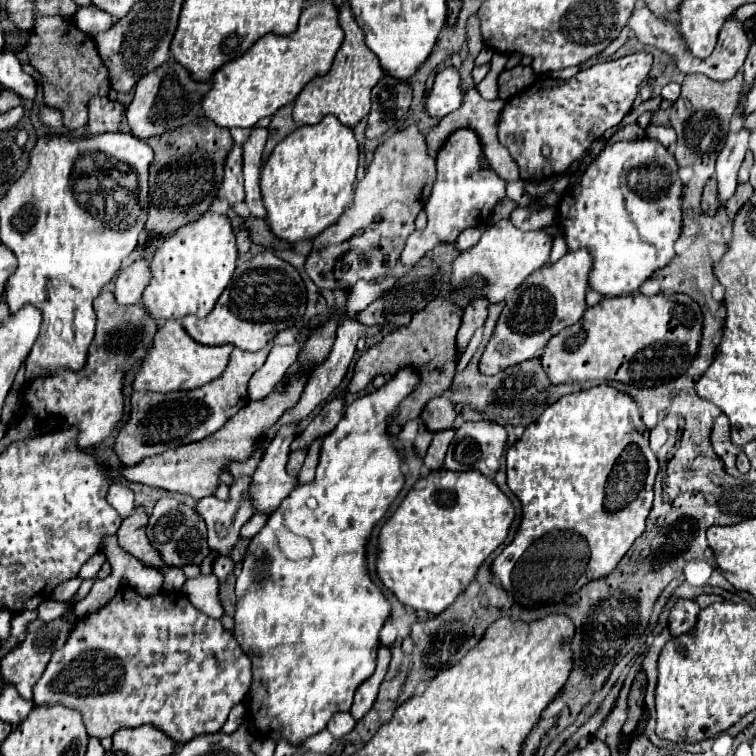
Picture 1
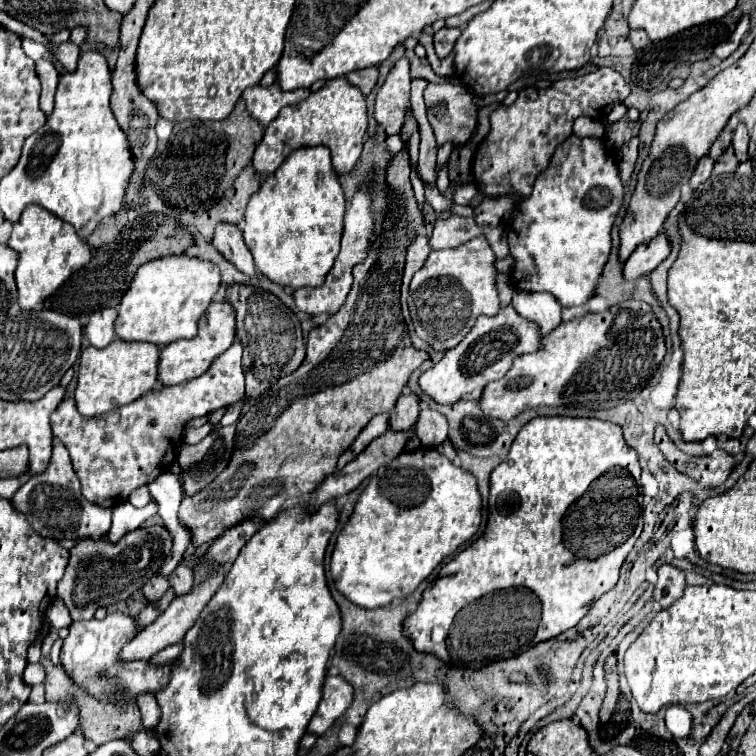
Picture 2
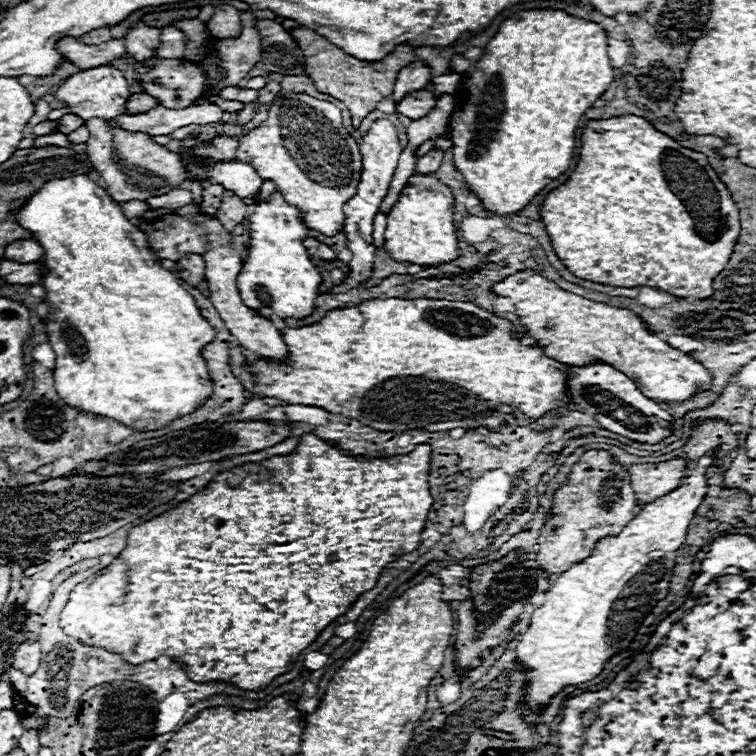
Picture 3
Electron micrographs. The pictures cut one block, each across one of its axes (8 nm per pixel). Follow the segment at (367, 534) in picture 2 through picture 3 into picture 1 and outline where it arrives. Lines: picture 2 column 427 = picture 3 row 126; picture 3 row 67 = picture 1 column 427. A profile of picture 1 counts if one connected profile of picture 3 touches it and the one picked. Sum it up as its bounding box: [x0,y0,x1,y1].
[378,468,512,614]

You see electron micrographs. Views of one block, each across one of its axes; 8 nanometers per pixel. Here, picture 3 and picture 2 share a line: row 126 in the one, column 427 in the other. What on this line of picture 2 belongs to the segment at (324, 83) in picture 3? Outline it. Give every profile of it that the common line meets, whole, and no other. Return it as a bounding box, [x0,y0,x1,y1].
[178,144,428,556]

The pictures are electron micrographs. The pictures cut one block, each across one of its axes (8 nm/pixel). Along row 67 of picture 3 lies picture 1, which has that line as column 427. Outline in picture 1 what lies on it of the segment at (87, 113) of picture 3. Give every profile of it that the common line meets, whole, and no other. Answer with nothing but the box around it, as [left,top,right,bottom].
[426,68,462,118]

